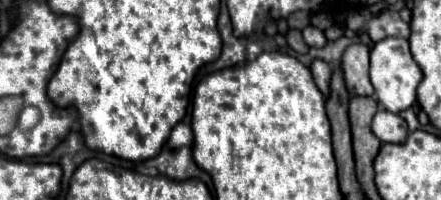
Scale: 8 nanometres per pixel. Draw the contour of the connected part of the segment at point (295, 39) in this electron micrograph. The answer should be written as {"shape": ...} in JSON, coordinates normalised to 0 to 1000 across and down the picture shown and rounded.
{"shape":[[[651,145],[651,175],[646,175],[646,185],[651,185],[651,215],[655,215],[660,245],[669,245],[673,265],[696,265],[701,235],[692,225],[678,145]]]}

